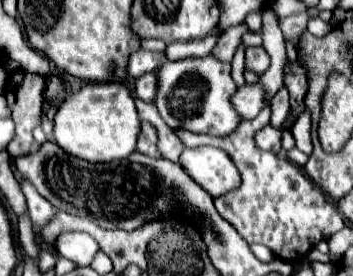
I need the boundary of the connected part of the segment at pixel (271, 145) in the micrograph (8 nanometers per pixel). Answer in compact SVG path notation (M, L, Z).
M265 126L261 128L253 140L257 142L257 146L261 150L267 150L267 152L273 152L273 154L279 154L281 152L281 130L273 128L273 126Z

